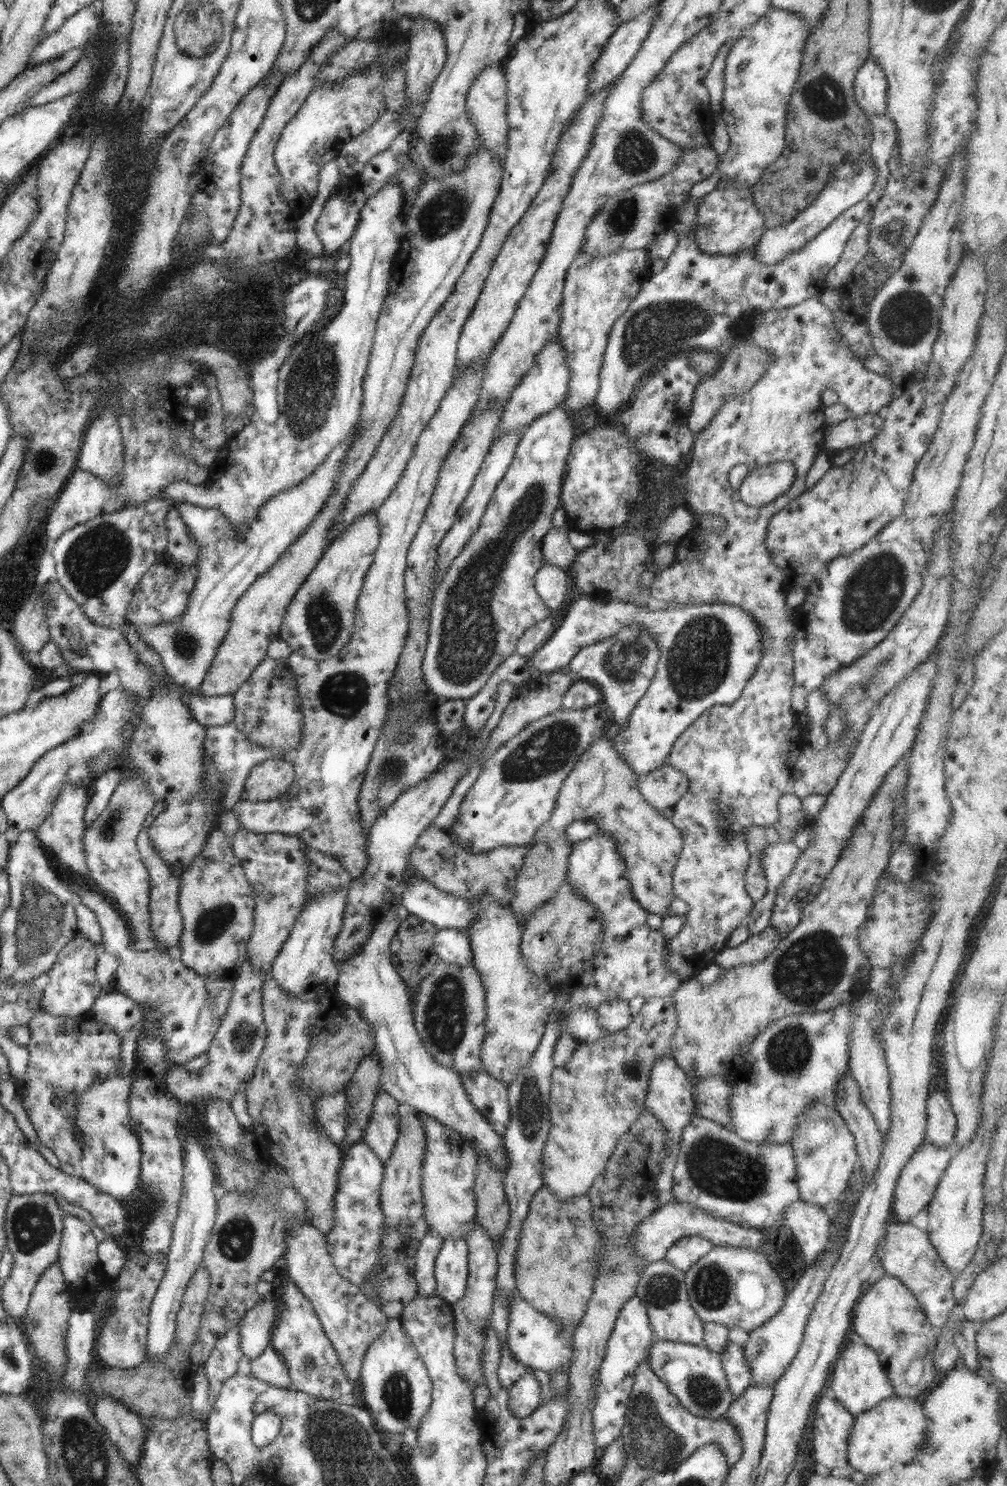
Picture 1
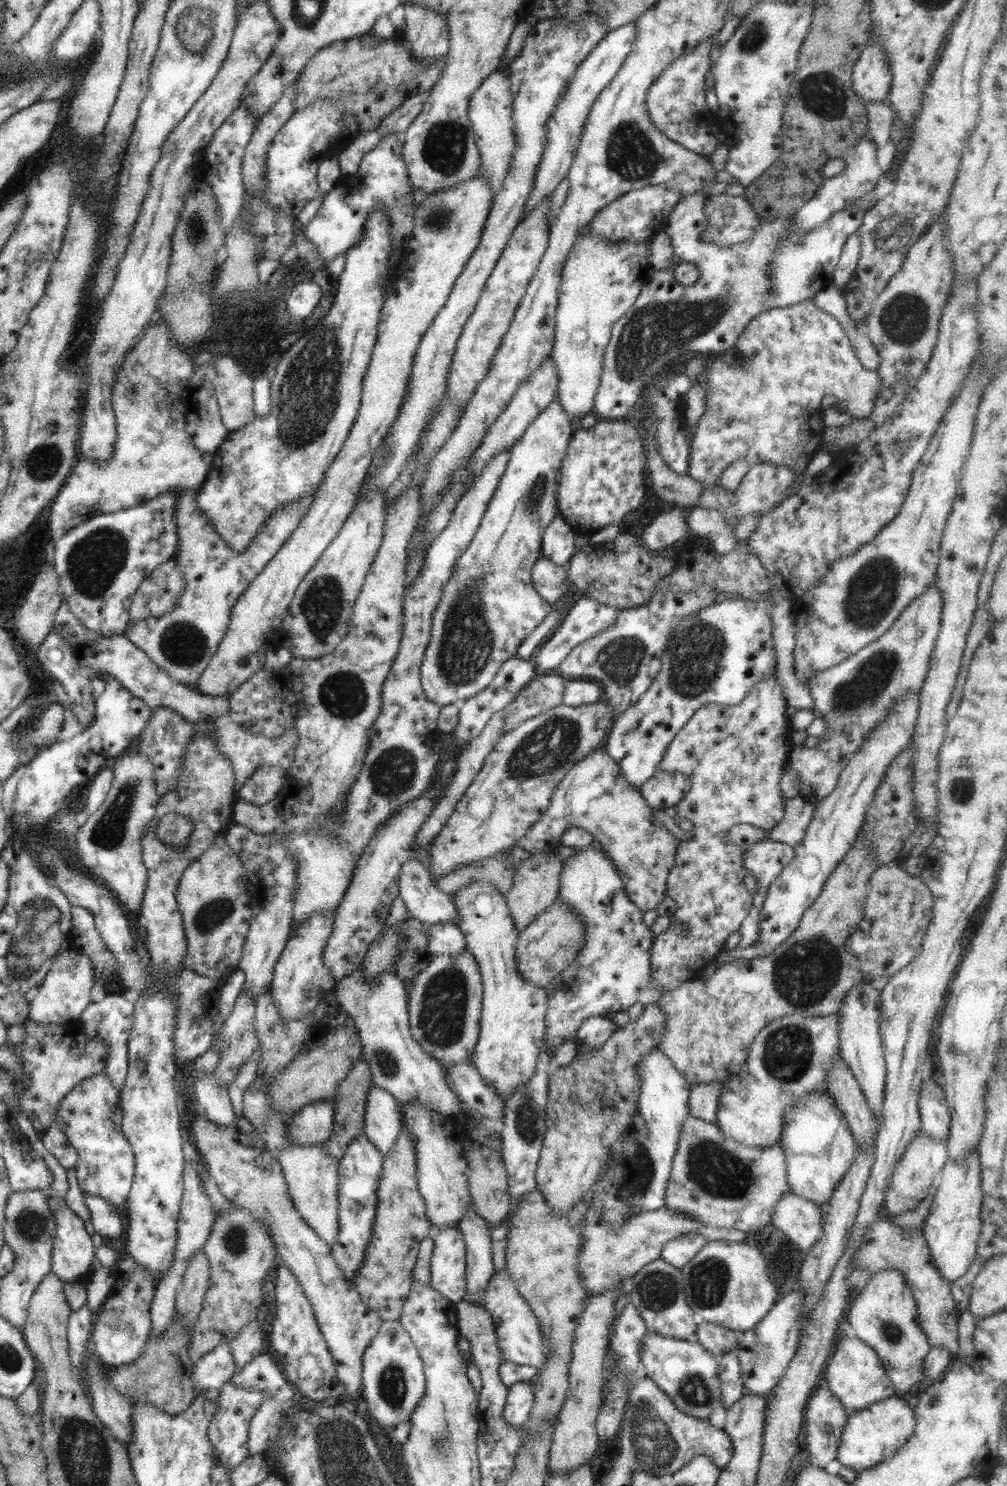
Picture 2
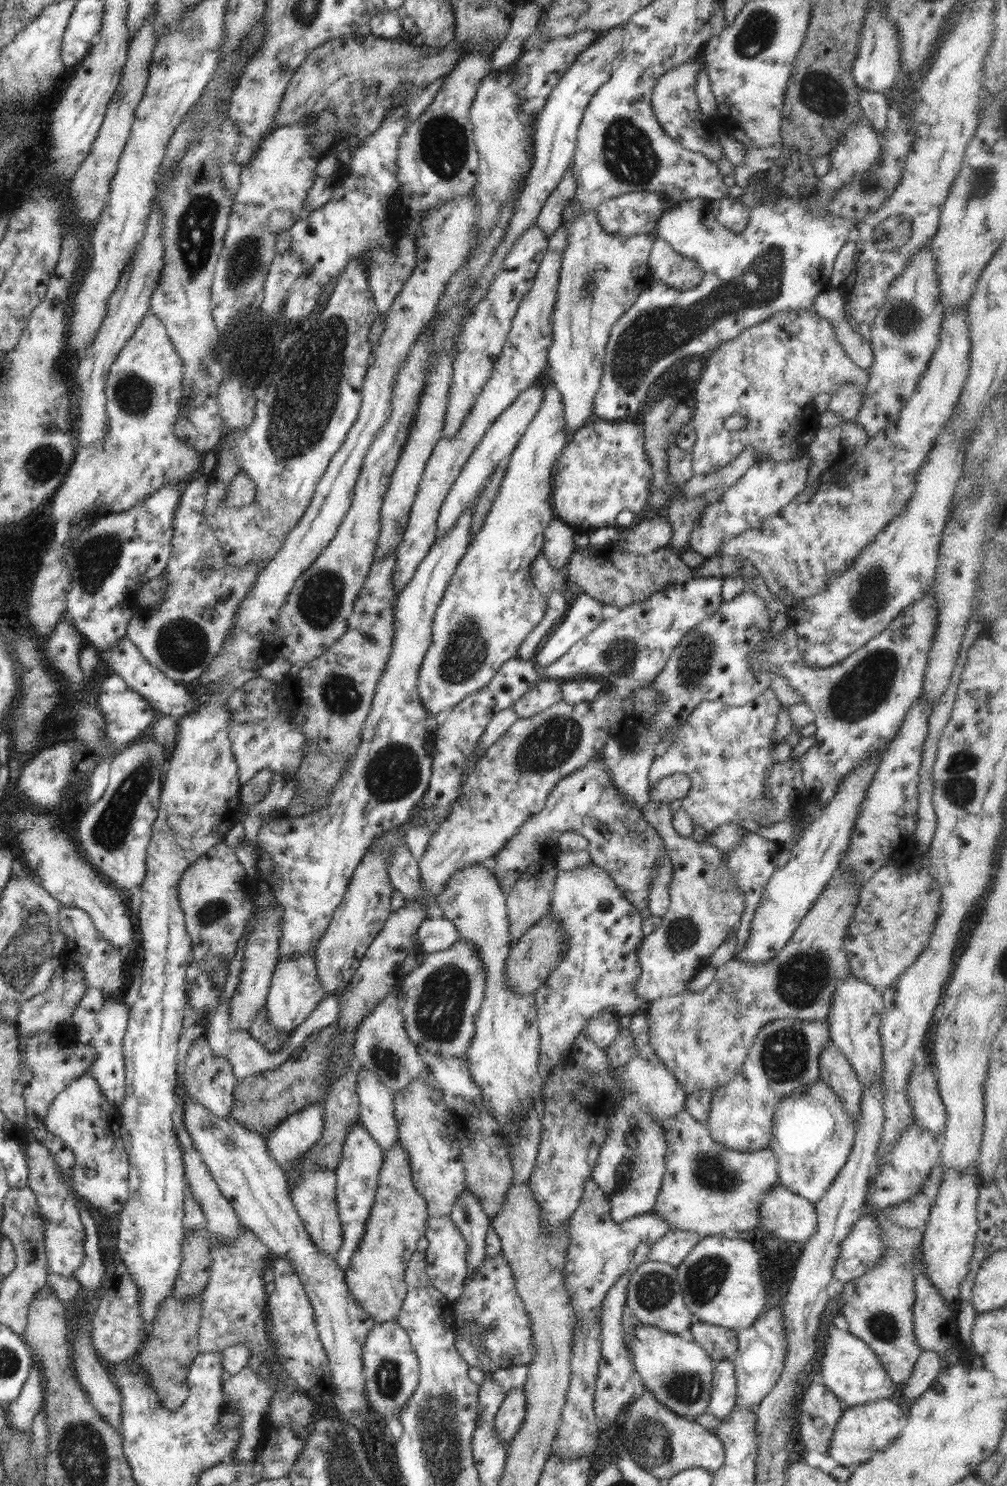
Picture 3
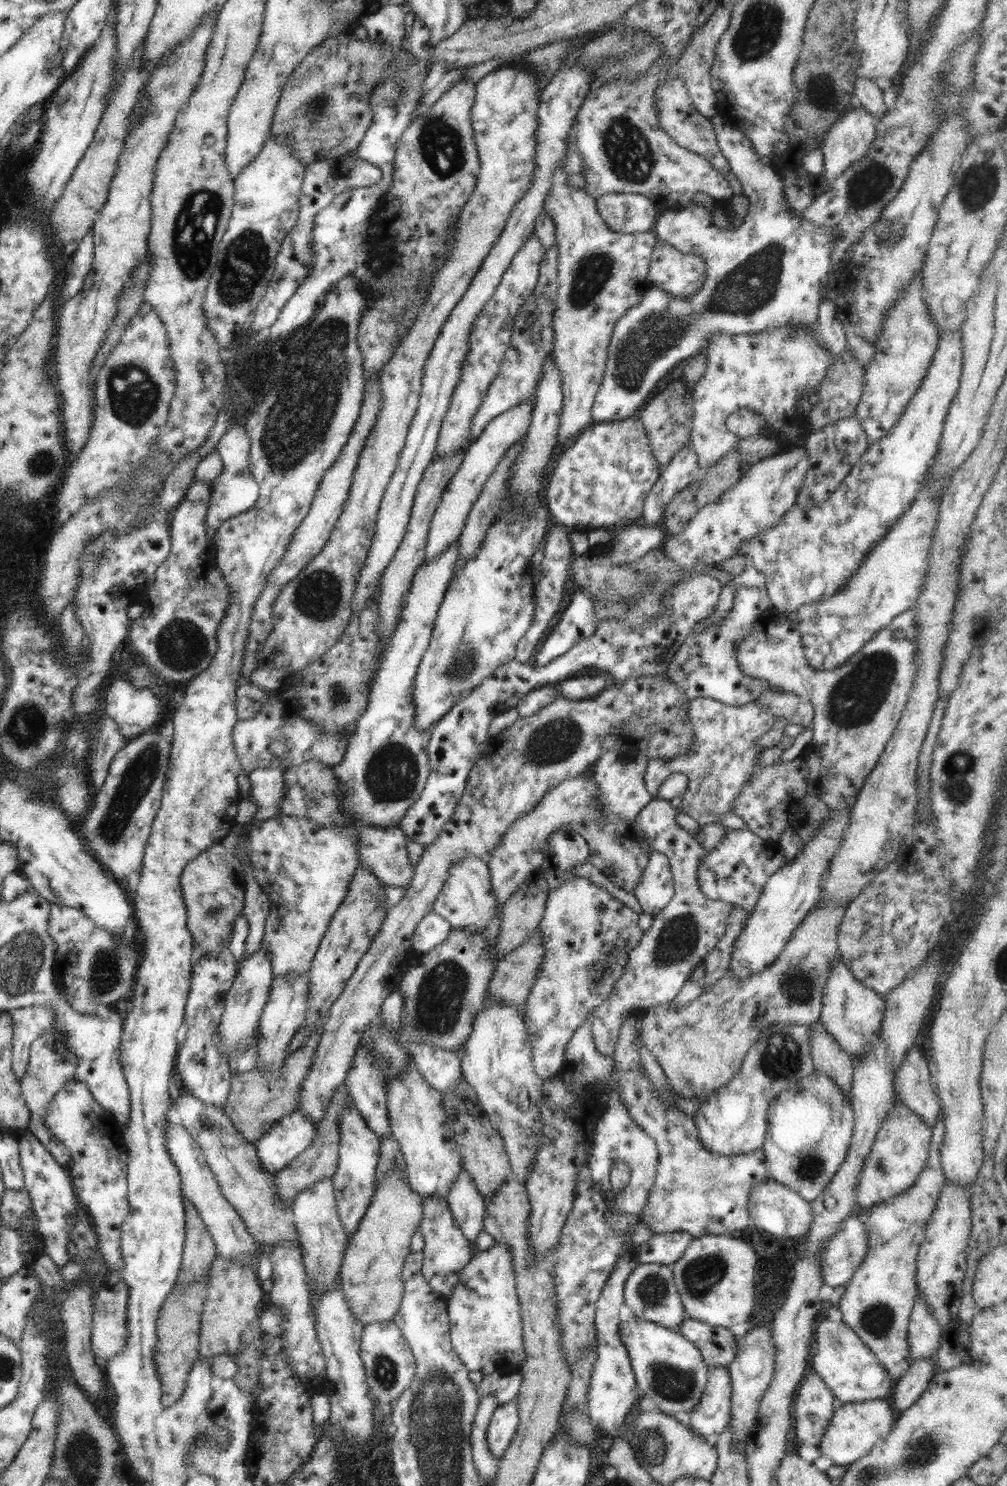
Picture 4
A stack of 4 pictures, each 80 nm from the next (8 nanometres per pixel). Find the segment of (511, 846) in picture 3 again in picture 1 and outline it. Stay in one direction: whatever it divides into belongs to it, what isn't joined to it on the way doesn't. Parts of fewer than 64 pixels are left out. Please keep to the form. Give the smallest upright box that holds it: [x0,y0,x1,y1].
[528,734,683,916]

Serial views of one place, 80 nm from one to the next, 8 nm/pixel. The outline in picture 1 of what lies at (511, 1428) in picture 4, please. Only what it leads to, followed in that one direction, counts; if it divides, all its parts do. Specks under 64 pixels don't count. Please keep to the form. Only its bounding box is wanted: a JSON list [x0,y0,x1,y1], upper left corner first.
[506,1368,543,1418]

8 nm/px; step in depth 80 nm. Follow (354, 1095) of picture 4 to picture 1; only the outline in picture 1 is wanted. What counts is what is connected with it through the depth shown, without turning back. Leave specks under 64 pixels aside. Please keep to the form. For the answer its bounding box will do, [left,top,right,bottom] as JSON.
[363,1090,400,1164]

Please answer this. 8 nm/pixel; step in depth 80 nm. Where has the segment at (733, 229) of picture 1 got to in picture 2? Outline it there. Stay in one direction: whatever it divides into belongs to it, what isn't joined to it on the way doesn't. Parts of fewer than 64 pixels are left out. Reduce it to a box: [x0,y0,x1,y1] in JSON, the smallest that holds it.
[703,195,760,247]

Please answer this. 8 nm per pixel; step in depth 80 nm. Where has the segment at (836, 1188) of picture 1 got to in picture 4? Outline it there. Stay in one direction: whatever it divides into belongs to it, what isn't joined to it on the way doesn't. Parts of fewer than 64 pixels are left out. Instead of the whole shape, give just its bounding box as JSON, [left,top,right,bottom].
[761,1071,855,1202]

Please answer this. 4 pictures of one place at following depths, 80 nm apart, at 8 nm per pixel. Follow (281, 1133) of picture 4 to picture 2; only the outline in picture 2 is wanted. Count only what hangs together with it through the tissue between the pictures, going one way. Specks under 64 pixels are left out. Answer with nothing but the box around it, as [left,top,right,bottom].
[288,1100,334,1145]

